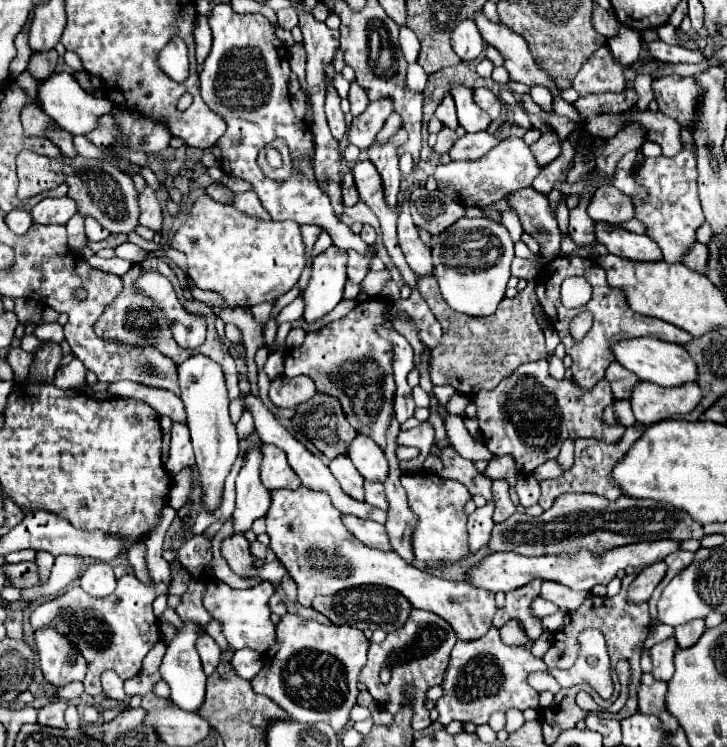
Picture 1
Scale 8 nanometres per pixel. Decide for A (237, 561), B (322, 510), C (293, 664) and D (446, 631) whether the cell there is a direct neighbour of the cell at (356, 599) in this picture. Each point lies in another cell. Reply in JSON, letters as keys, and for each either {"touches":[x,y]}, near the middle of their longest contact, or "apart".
{"A":"apart","B":{"touches":[363,585]},"C":{"touches":[347,625]},"D":{"touches":[403,625]}}

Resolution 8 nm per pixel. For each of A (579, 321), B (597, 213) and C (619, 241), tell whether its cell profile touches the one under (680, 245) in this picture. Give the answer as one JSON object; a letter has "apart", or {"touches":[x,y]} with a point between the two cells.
{"A":"apart","B":{"touches":[632,205]},"C":{"touches":[656,244]}}

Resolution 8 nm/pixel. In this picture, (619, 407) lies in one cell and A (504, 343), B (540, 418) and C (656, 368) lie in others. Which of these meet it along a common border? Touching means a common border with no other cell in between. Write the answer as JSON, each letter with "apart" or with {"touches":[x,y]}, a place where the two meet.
{"A":"apart","B":{"touches":[608,424]},"C":"apart"}

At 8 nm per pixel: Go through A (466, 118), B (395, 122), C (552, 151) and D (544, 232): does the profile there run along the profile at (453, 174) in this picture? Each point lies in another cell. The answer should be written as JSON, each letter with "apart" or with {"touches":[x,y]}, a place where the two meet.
{"A":"apart","B":"apart","C":{"touches":[535,157]},"D":{"touches":[518,192]}}

